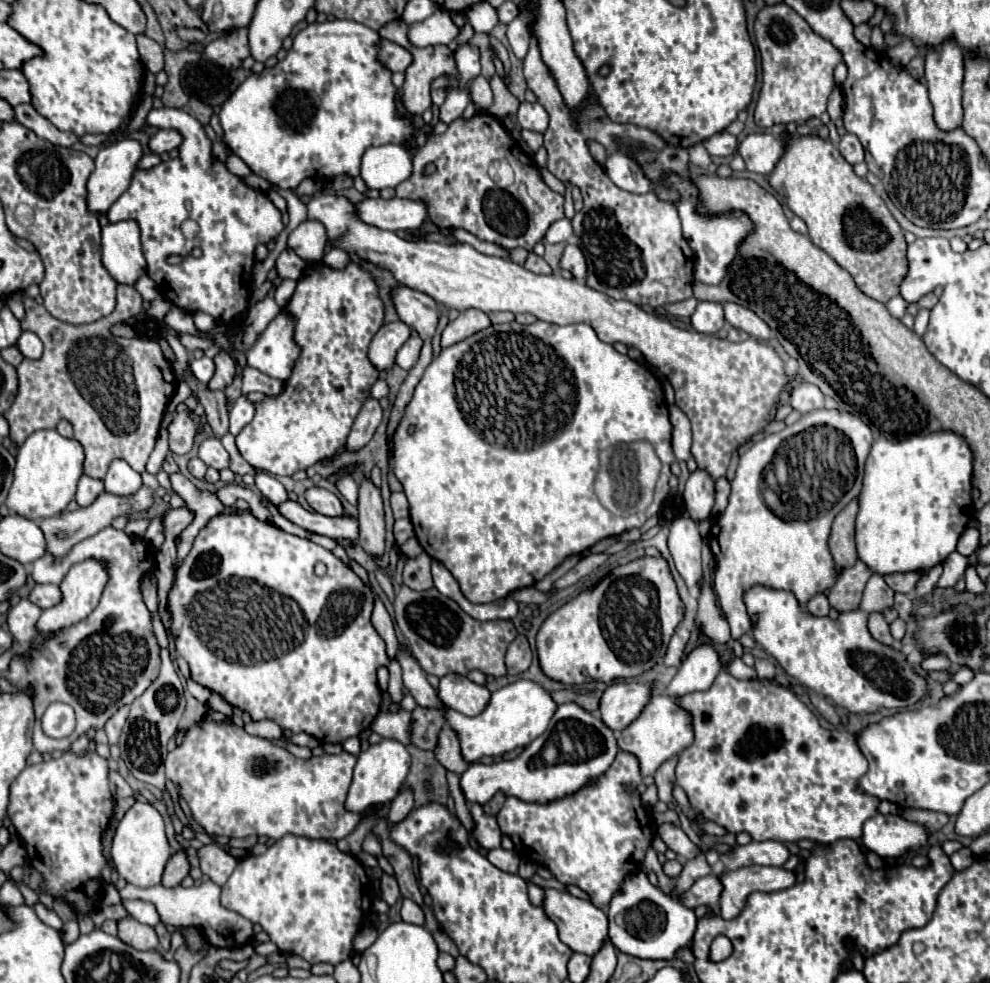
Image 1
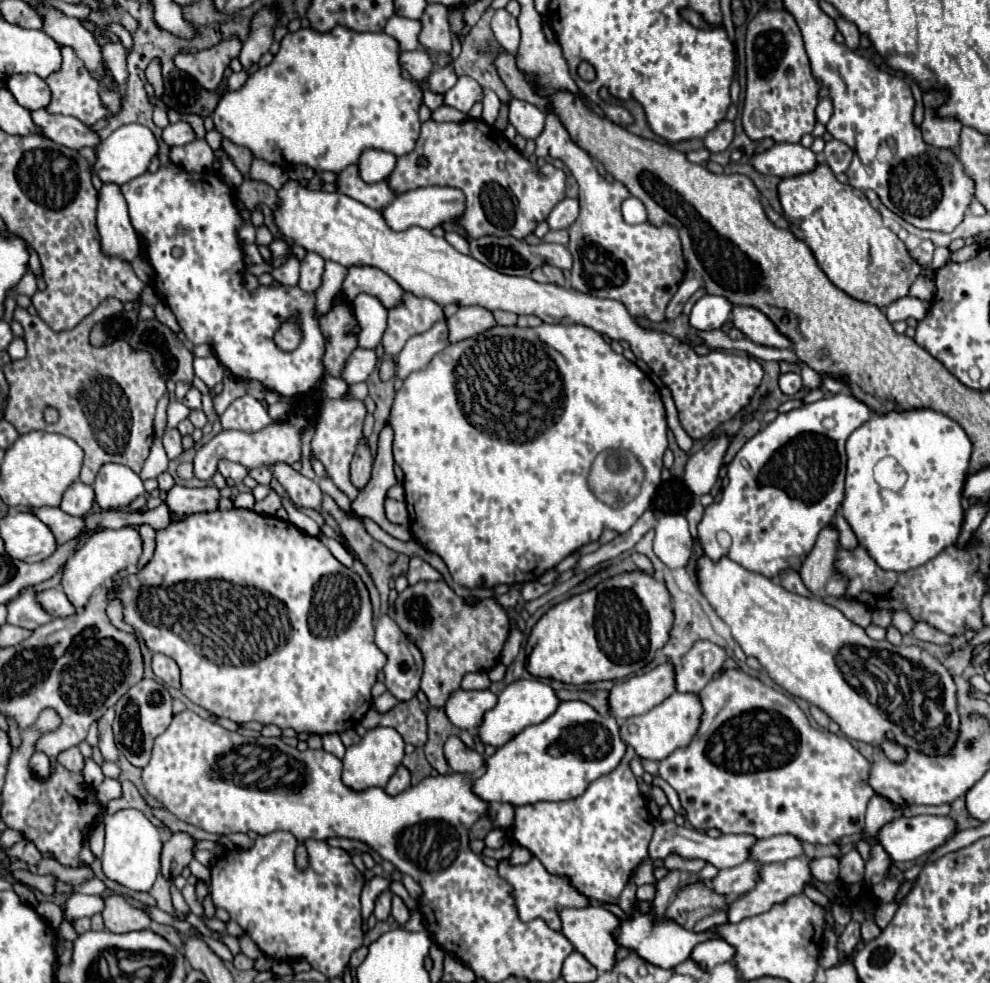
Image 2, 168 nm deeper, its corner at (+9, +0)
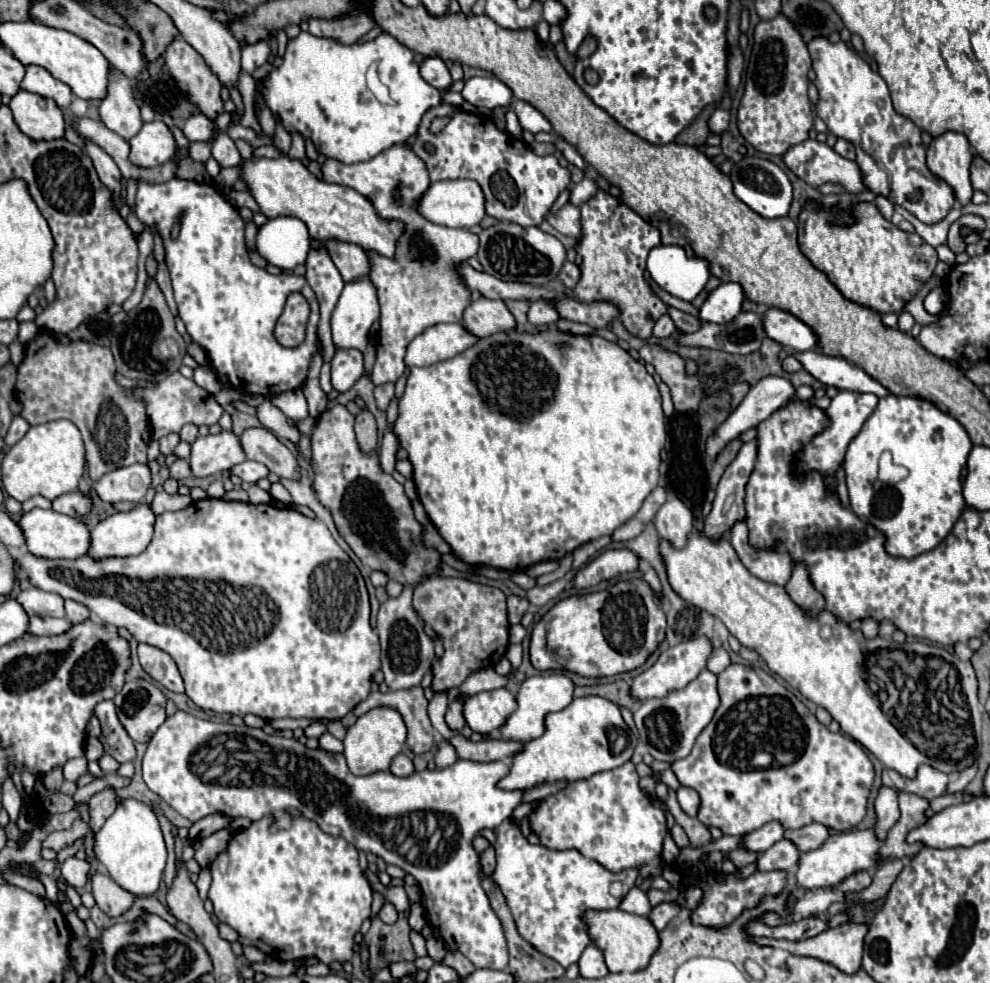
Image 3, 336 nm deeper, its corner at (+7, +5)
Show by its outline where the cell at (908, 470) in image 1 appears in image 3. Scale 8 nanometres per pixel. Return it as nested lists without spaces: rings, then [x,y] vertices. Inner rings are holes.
[[[886,395],[878,401],[874,413],[866,419],[860,433],[850,441],[844,471],[846,471],[846,485],[850,495],[850,509],[870,525],[874,525],[884,535],[884,549],[892,557],[918,557],[922,553],[932,551],[954,527],[954,521],[966,509],[966,501],[962,497],[962,469],[968,461],[972,451],[972,441],[966,429],[948,413],[940,411],[926,399],[920,397],[900,397],[900,395]],[[882,451],[900,451],[906,453],[906,469],[910,471],[908,477],[896,485],[884,485],[878,481],[878,457]]]

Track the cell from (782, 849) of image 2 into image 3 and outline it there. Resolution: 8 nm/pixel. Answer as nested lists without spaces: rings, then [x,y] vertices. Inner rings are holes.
[[[810,823],[800,829],[786,829],[784,831],[784,839],[792,841],[798,851],[818,849],[818,845],[822,845],[826,841],[826,837],[828,837],[828,829],[818,823]]]

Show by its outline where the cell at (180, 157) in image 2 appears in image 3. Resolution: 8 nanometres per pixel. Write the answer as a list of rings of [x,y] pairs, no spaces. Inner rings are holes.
[[[174,39],[166,47],[166,67],[180,89],[188,93],[190,101],[198,105],[210,121],[216,121],[216,117],[224,113],[220,101],[220,79],[204,63],[204,57],[196,53],[184,39]]]

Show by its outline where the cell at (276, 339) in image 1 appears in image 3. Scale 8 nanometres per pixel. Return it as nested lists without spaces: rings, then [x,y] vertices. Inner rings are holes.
[[[172,177],[166,183],[148,183],[148,181],[138,183],[136,217],[144,223],[144,227],[148,229],[154,227],[160,233],[180,319],[184,321],[192,341],[206,349],[210,365],[220,377],[228,381],[226,385],[238,393],[258,393],[264,397],[274,397],[280,391],[302,387],[302,383],[306,381],[312,357],[318,351],[322,351],[322,345],[318,339],[318,321],[320,321],[318,299],[304,277],[298,277],[294,273],[272,275],[250,263],[248,249],[244,243],[244,221],[238,215],[238,209],[212,183],[198,183],[198,181]],[[176,221],[180,221],[180,233],[178,233],[178,239],[172,239],[170,231]],[[294,291],[302,293],[308,299],[312,307],[312,315],[306,329],[306,341],[300,347],[286,349],[276,343],[272,333],[274,333],[276,319],[284,309],[286,297]]]

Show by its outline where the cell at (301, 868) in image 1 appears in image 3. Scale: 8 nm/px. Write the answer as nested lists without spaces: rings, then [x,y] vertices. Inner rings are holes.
[[[294,813],[294,821],[290,829],[272,833],[270,829],[270,817],[264,817],[262,821],[254,821],[248,829],[236,831],[232,841],[228,843],[226,851],[222,851],[212,863],[210,863],[210,871],[212,871],[212,887],[208,891],[208,897],[214,905],[214,915],[222,921],[228,923],[232,929],[238,931],[240,935],[240,943],[242,945],[252,945],[258,947],[262,953],[270,955],[272,959],[280,959],[280,961],[294,961],[294,959],[308,959],[308,957],[316,957],[318,961],[330,965],[330,963],[348,963],[352,961],[354,955],[354,935],[360,931],[364,919],[370,917],[370,907],[372,907],[372,887],[364,875],[364,871],[358,865],[358,853],[356,847],[352,843],[348,843],[344,837],[332,837],[328,833],[324,833],[322,829],[318,829],[318,825],[314,825],[314,821],[298,817],[298,813]]]

